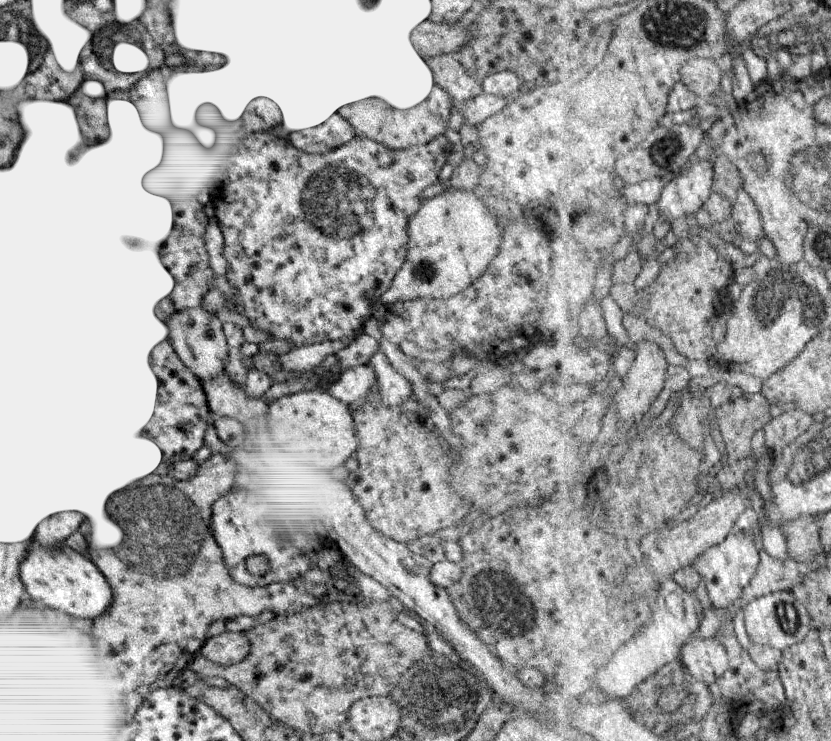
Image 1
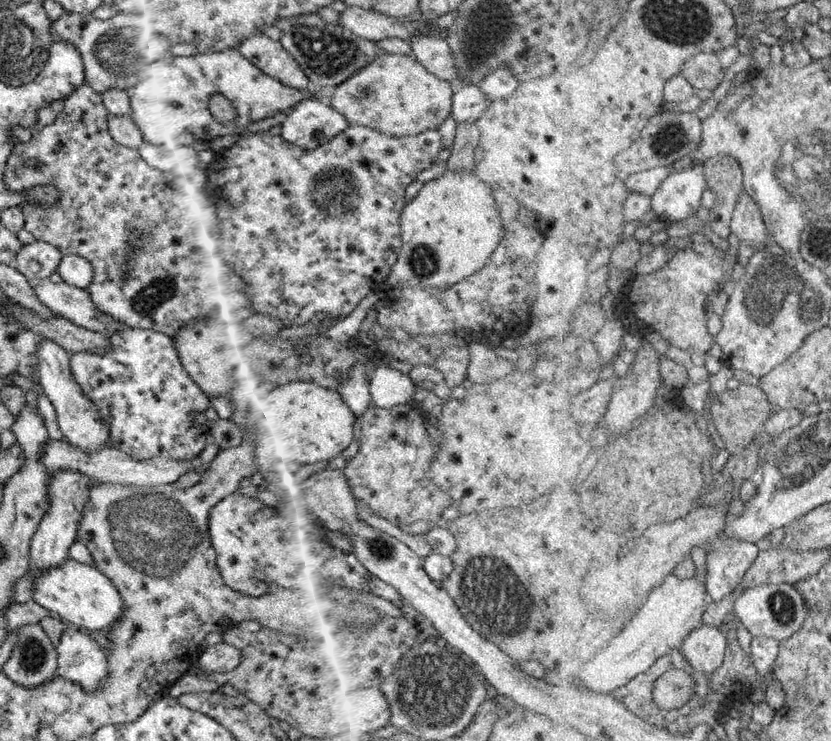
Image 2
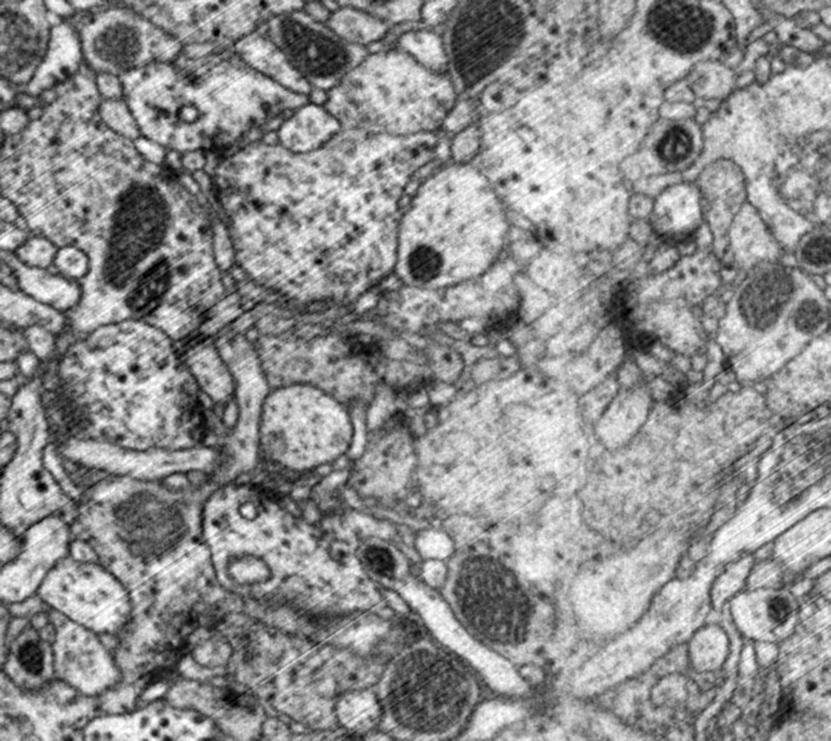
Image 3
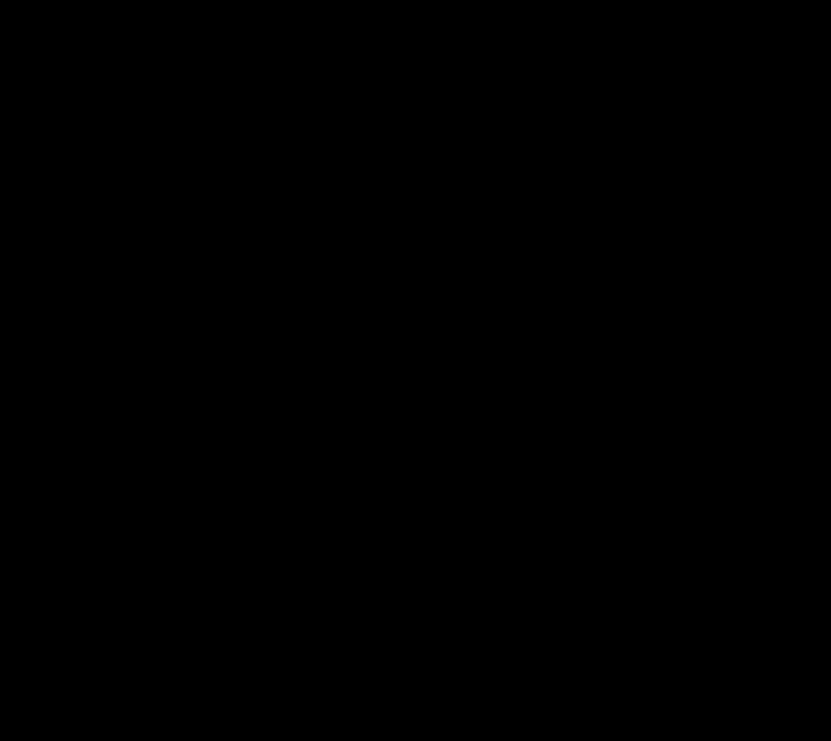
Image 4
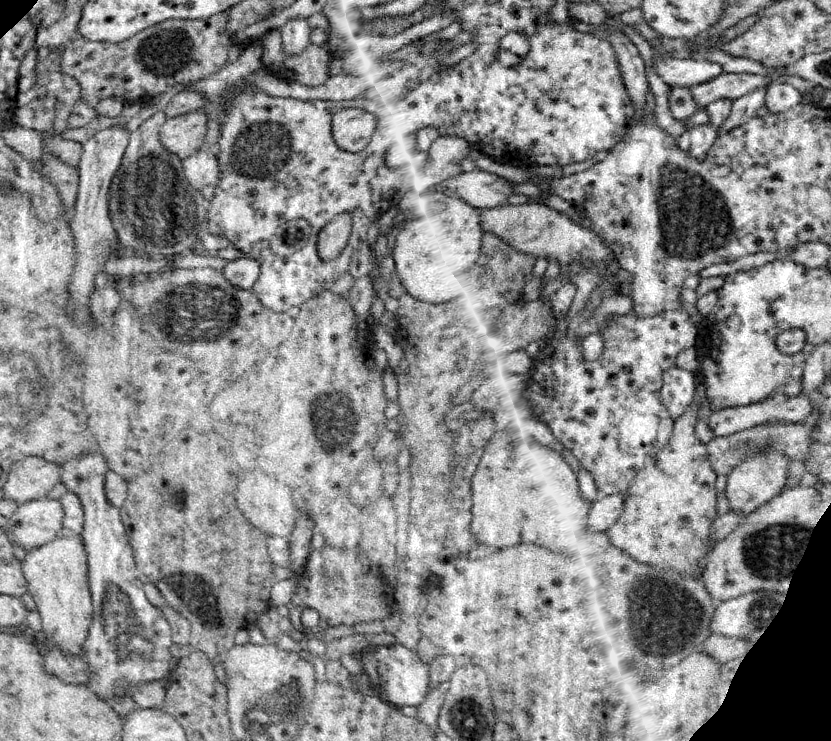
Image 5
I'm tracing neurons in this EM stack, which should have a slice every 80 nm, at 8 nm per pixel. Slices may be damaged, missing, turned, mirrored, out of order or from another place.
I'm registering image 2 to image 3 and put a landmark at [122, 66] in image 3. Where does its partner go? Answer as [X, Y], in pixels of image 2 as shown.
[125, 72]

